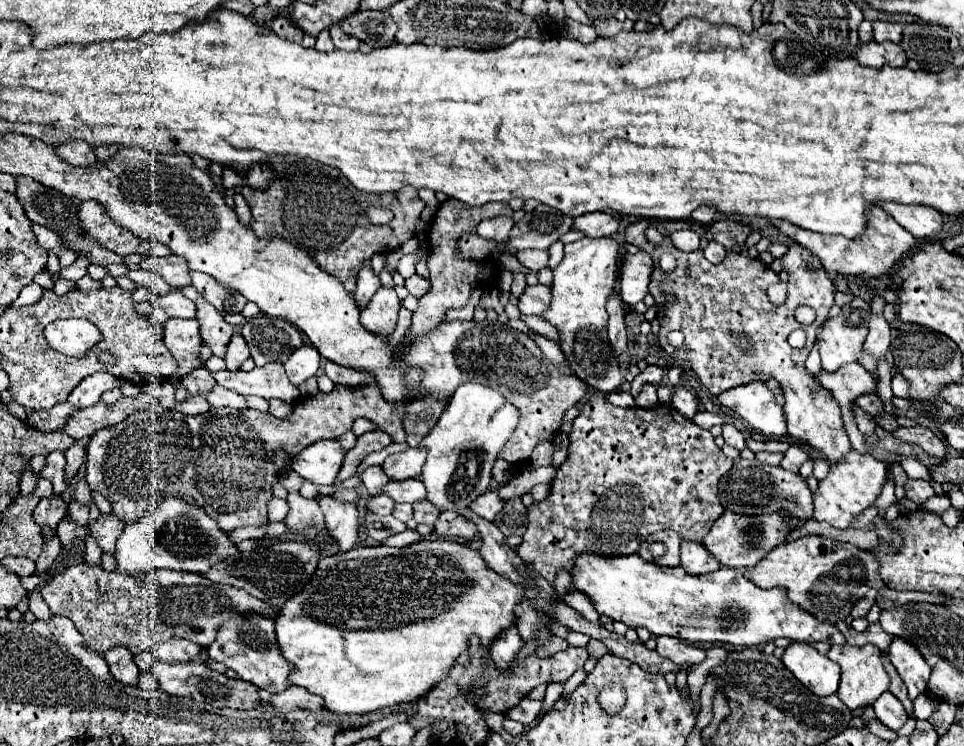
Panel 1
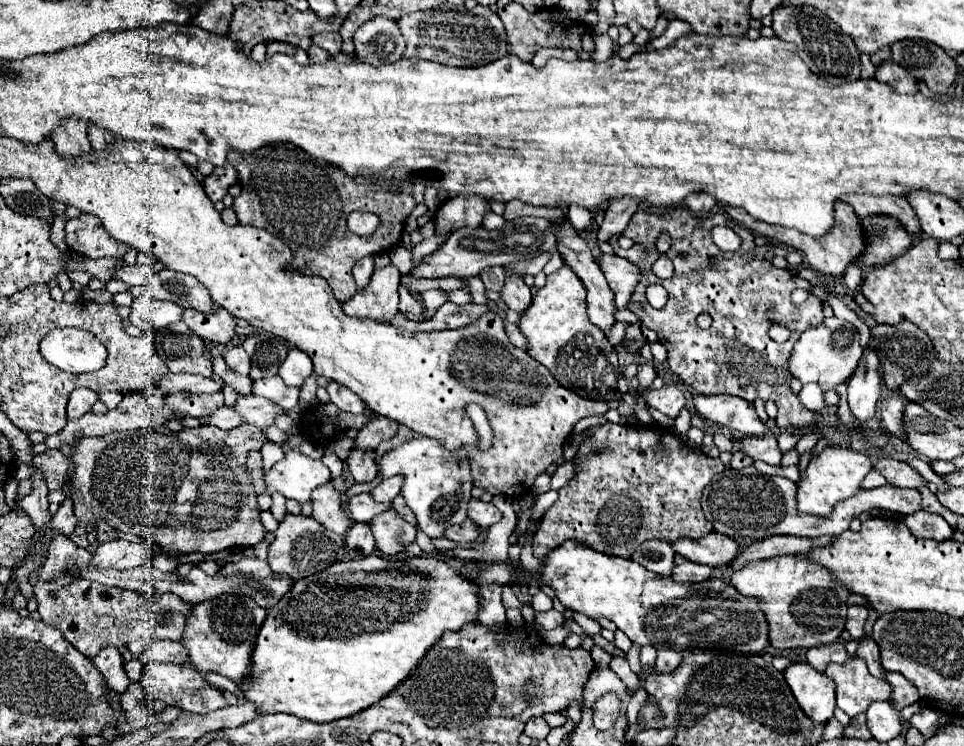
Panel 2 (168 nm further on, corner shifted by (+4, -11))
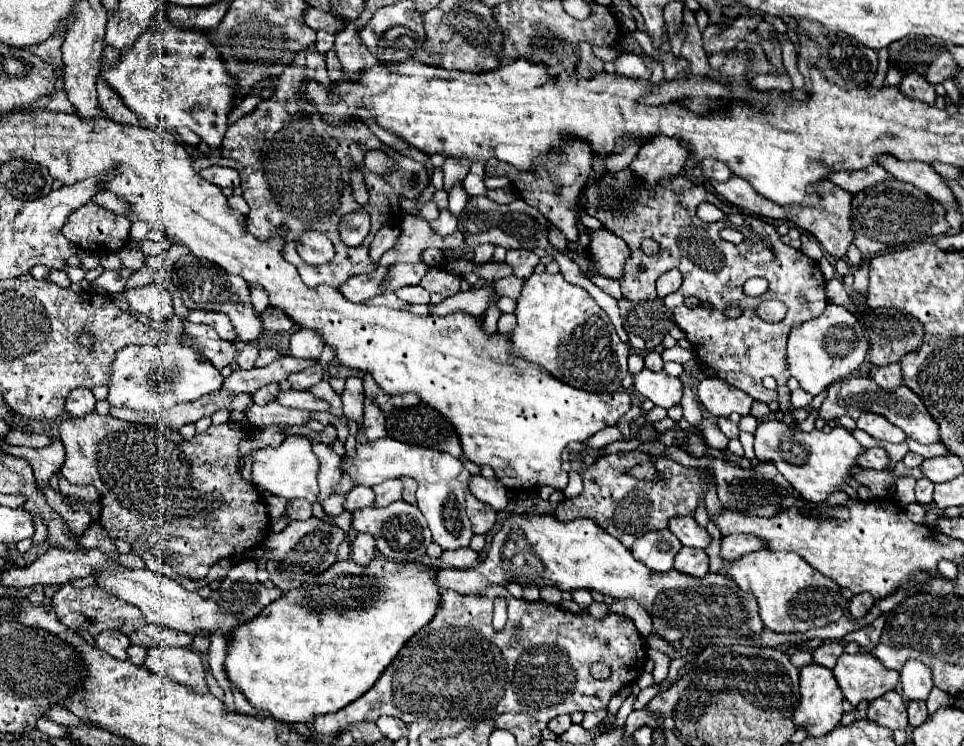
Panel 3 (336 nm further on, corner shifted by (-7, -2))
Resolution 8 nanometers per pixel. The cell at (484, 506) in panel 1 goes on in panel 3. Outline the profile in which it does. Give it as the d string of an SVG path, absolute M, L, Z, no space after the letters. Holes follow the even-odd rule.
M472 475L470 493L474 497L478 497L480 501L488 503L494 511L506 511L508 509L506 487L498 479L486 479L482 475Z

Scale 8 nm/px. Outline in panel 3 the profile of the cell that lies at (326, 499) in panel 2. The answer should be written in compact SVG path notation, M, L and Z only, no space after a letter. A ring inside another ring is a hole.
M312 439L312 451L320 461L320 471L318 471L320 497L318 497L318 501L324 503L342 477L342 457L332 451L330 443L322 443L322 441L314 441L314 439Z

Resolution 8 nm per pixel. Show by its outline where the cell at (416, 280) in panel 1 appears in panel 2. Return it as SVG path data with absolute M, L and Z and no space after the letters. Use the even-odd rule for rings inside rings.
M401 284L399 286L399 296L401 296L401 302L399 302L399 312L409 312L409 314L415 314L415 316L421 316L423 314L423 306L417 298L411 296L411 292Z

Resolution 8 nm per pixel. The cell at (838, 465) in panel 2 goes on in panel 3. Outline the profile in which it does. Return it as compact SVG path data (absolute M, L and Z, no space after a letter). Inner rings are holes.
M764 419L760 427L754 431L754 451L756 459L762 463L774 463L776 469L786 477L786 481L808 501L824 501L830 493L834 493L846 479L850 479L848 469L856 465L856 457L864 447L852 437L844 427L834 427L828 433L810 431L804 433L796 429L796 425L786 425L778 419Z

